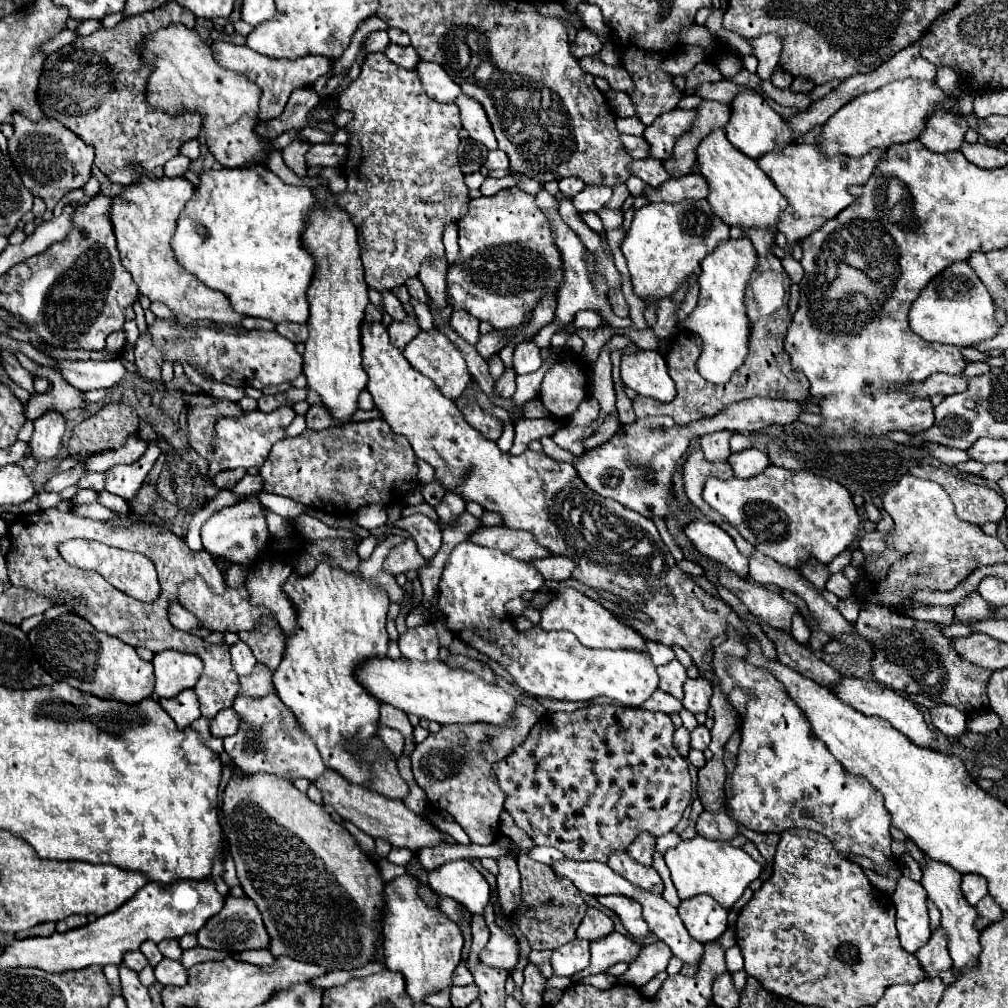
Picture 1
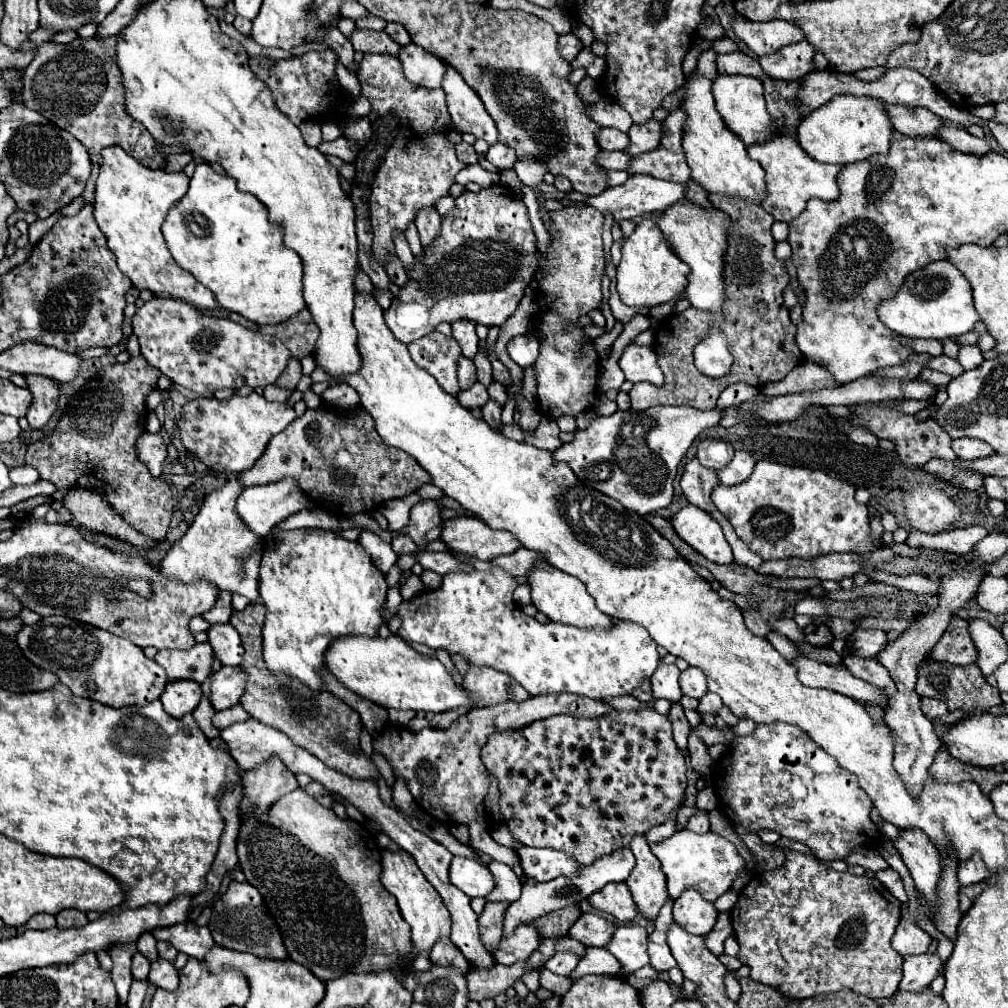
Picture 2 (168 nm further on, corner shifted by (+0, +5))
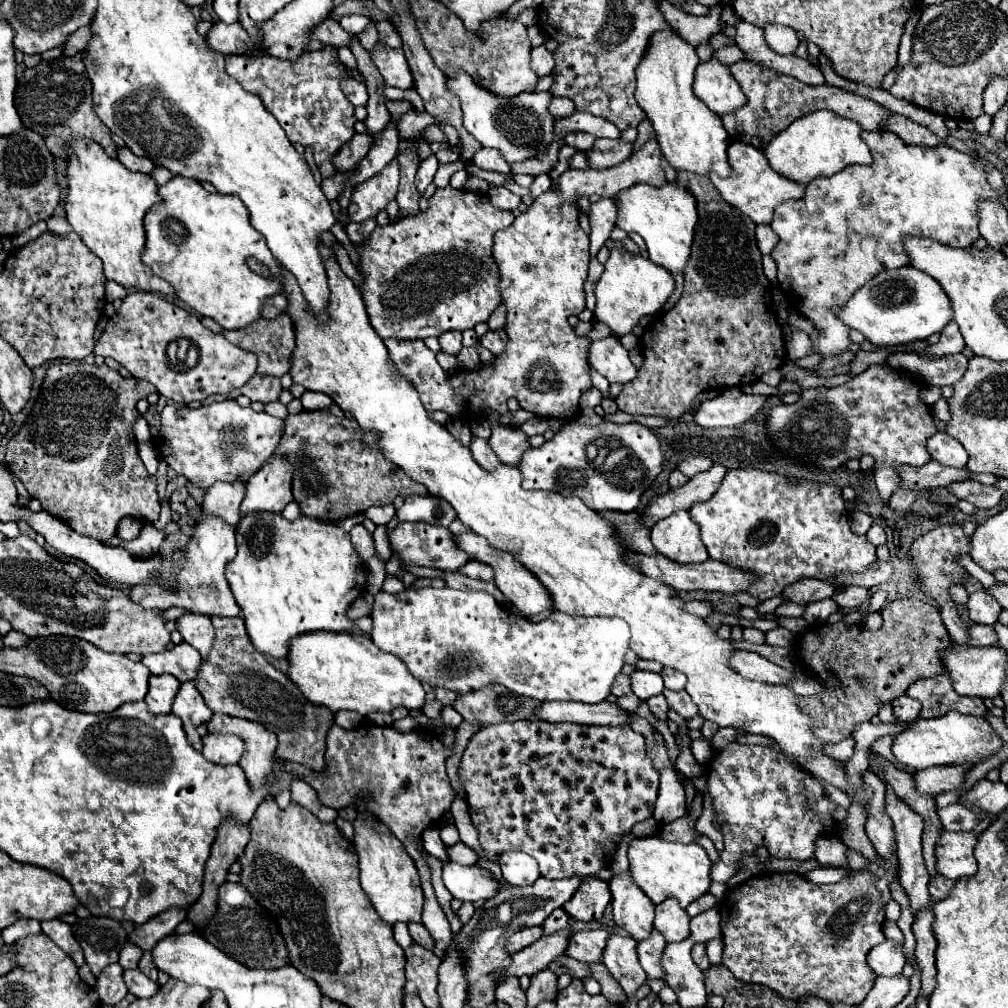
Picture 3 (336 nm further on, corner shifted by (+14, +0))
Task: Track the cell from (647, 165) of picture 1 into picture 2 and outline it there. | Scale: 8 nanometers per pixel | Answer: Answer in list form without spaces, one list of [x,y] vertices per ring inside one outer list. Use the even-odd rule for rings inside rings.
[[[600,151],[598,153],[598,163],[604,167],[604,169],[608,169],[608,171],[626,171],[628,167],[628,163],[632,161],[632,157],[630,155],[626,155],[624,151],[620,151],[620,153],[614,153],[614,151]]]

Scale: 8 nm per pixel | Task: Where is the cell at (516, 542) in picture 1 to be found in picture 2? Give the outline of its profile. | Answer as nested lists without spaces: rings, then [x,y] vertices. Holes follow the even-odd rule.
[[[456,517],[442,523],[440,539],[450,553],[490,561],[498,555],[514,553],[520,543],[508,531],[494,531],[478,517]]]

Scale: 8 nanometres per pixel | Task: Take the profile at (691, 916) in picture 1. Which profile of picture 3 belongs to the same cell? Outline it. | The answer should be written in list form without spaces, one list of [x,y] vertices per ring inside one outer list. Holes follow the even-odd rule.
[[[668,898],[656,906],[654,928],[666,942],[682,942],[690,934],[690,916],[676,898]]]

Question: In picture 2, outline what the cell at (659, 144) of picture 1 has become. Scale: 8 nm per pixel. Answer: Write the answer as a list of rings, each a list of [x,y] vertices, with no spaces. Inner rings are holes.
[[[650,119],[648,123],[632,125],[630,131],[628,131],[630,145],[628,145],[626,153],[632,155],[632,157],[642,155],[642,153],[648,153],[648,151],[652,151],[652,149],[658,147],[660,137],[662,137],[662,123],[660,121]]]

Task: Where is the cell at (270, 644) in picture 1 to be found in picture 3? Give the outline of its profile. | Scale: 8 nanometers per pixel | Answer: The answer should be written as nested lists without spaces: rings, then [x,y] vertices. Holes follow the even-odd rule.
[[[212,616],[212,626],[216,630],[216,646],[212,646],[208,662],[202,662],[200,674],[194,680],[208,708],[212,712],[246,718],[266,726],[278,736],[276,756],[280,760],[300,762],[312,770],[324,770],[326,734],[334,726],[334,714],[326,706],[308,702],[286,674],[276,670],[262,654],[252,650],[242,616]]]

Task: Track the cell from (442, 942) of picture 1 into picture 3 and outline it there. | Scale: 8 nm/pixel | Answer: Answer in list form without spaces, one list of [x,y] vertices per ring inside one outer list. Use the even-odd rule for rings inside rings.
[[[362,818],[354,822],[354,846],[360,858],[360,884],[372,906],[380,914],[380,918],[394,926],[396,922],[422,922],[422,906],[424,892],[420,888],[420,876],[414,866],[414,860],[408,854],[400,854],[400,846],[396,846],[396,838],[388,838],[388,834],[372,834],[368,826],[364,826]]]

